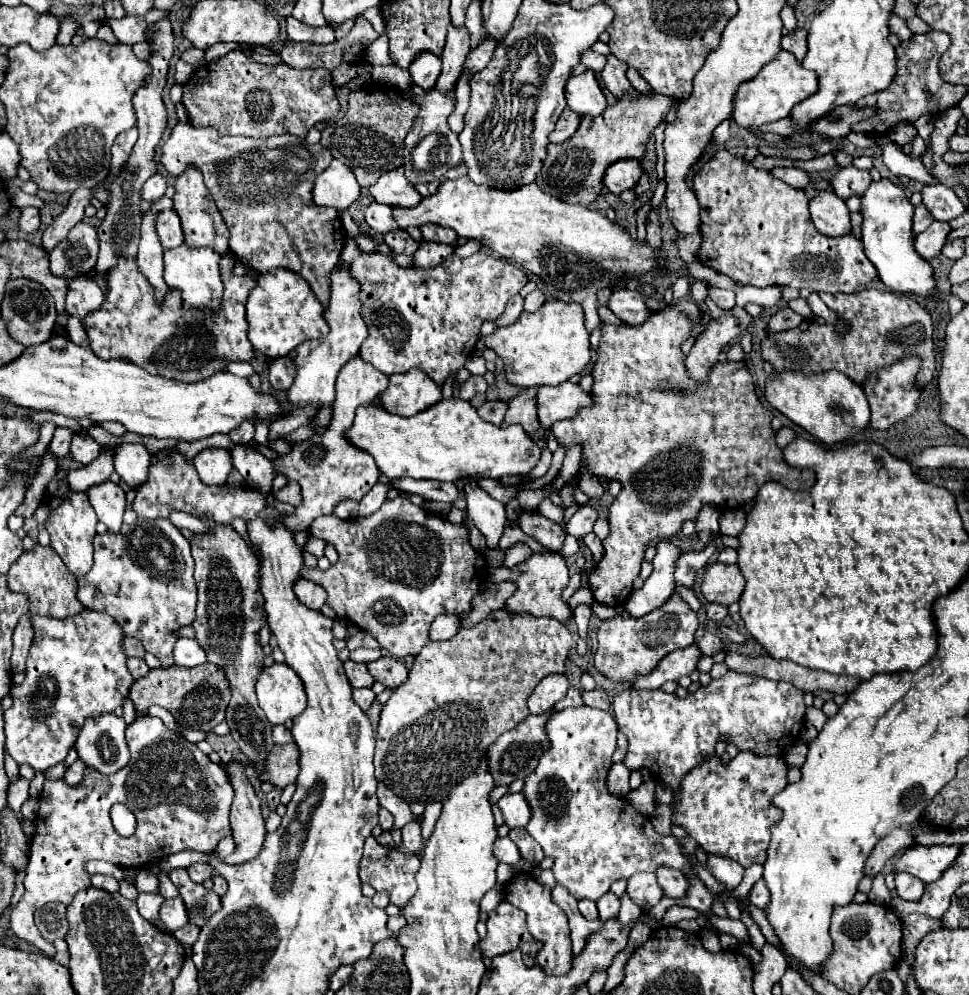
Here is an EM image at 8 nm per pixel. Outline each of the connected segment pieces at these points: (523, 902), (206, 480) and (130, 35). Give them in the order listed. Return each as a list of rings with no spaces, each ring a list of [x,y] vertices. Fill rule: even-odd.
[[[521,870],[507,882],[503,898],[507,902],[511,902],[515,908],[519,908],[527,914],[527,928],[529,928],[531,936],[535,940],[543,942],[543,948],[537,952],[537,964],[543,968],[543,972],[547,972],[547,974],[567,974],[571,970],[571,962],[573,962],[569,926],[567,926],[565,912],[551,898],[551,888],[539,884],[529,872]]]
[[[207,448],[195,456],[193,466],[203,484],[221,486],[227,482],[227,476],[233,470],[233,456],[225,448]]]
[[[151,10],[147,16],[125,16],[121,20],[109,20],[109,26],[113,28],[113,34],[123,44],[137,44],[147,42],[147,28],[157,24],[159,20],[167,18],[169,12],[163,10]]]

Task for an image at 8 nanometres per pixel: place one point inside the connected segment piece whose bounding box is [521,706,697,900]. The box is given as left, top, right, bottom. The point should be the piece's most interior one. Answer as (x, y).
(595, 841)

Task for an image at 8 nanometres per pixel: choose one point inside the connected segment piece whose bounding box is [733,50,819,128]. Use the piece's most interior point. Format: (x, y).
(771, 95)

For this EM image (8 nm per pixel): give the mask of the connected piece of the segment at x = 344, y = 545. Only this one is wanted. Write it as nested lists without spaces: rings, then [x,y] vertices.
[[[399,496],[385,500],[371,516],[353,520],[341,520],[333,514],[319,516],[313,520],[309,532],[331,542],[339,552],[339,560],[325,572],[305,568],[303,578],[321,584],[329,594],[327,604],[337,616],[355,622],[361,630],[375,636],[391,656],[417,656],[421,648],[431,642],[429,628],[439,614],[463,616],[473,610],[473,598],[479,592],[475,586],[481,586],[487,562],[483,554],[469,544],[469,528],[465,524],[451,524],[447,518],[429,514],[421,506],[411,504],[409,498]]]

